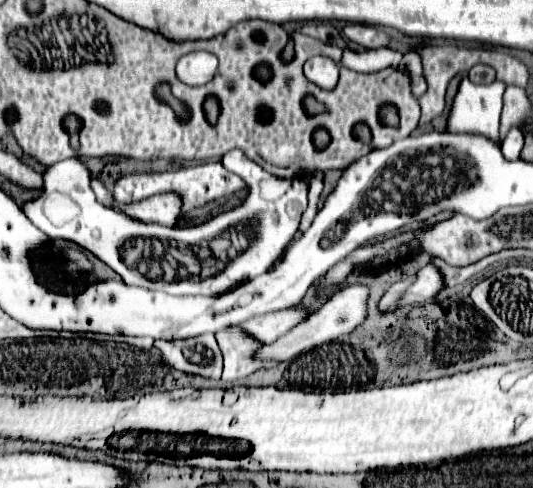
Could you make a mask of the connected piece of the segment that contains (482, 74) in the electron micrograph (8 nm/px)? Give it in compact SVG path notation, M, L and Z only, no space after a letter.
M473 65L471 71L469 71L469 79L473 83L493 83L495 81L495 69L489 67L489 65Z

